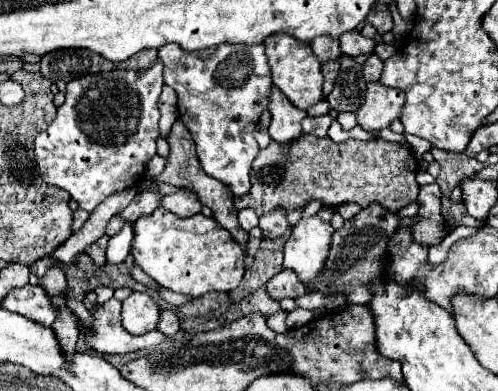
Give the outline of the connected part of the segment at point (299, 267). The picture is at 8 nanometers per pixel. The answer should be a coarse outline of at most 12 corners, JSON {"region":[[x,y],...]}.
{"region":[[301,219],[285,243],[283,267],[309,287],[321,273],[333,227]]}

